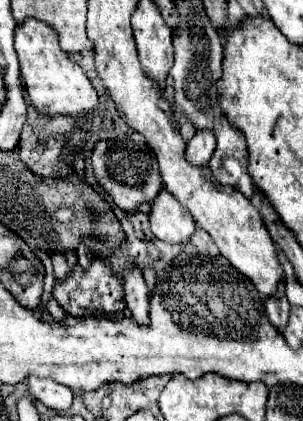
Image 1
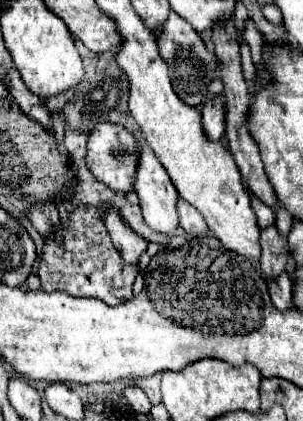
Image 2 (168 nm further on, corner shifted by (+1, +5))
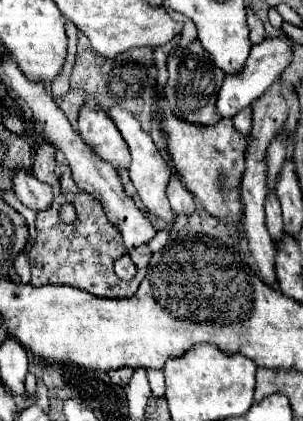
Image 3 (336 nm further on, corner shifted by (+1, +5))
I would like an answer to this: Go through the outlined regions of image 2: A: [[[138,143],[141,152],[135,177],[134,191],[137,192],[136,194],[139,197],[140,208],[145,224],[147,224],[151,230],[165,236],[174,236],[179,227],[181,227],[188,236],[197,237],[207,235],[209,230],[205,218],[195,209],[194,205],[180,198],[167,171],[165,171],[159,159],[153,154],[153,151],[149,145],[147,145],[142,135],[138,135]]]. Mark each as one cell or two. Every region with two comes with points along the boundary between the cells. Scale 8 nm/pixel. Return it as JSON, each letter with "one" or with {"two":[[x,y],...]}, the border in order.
{"A":{"two":[[180,198],[177,202],[180,226]]}}

